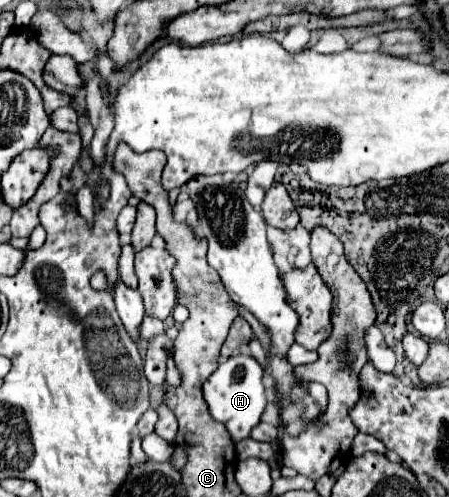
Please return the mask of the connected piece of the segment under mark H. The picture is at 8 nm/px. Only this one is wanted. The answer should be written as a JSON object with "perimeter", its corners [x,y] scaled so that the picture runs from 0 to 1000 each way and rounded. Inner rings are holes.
{"perimeter":[[[521,714],[508,726],[490,730],[490,738],[463,759],[463,767],[450,779],[454,807],[463,815],[468,835],[481,847],[503,855],[503,863],[521,887],[552,879],[561,859],[575,855],[579,835],[588,831],[592,791],[588,791],[588,775],[584,775],[584,751],[588,746],[566,718]]]}

